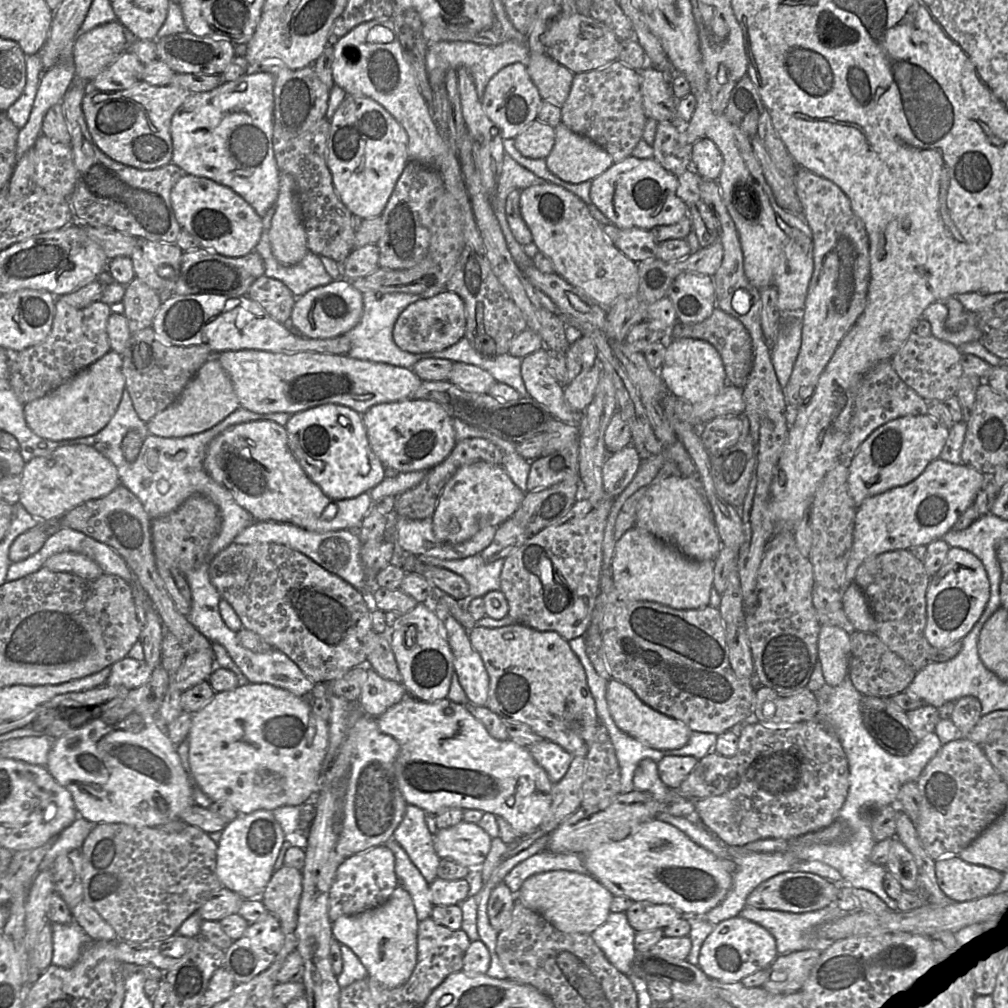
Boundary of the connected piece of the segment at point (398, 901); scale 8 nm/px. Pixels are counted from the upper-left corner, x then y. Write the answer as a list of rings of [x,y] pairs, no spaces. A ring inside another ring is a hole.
[[[397,886],[380,906],[359,915],[341,916],[332,922],[332,934],[334,940],[348,946],[357,955],[369,977],[388,988],[396,988],[407,982],[416,966],[418,926],[419,921],[410,895],[402,887]]]

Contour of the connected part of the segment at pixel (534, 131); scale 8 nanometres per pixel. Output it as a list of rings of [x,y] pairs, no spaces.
[[[535,119],[514,138],[514,143],[524,157],[546,159],[555,144],[555,128]]]

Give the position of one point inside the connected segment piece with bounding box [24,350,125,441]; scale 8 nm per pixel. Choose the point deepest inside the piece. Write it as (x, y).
(82, 406)

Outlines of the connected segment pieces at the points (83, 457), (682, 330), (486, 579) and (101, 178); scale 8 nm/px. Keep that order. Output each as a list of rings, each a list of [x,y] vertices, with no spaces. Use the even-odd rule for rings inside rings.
[[[64,445],[47,456],[25,463],[19,502],[41,521],[57,521],[65,513],[89,500],[102,498],[120,485],[116,466],[94,446]]]
[[[716,307],[704,321],[696,324],[676,323],[669,331],[673,339],[695,338],[704,340],[715,347],[721,356],[727,376],[727,382],[742,388],[752,369],[753,352],[751,338],[742,323],[720,308]]]
[[[481,554],[457,560],[442,560],[427,556],[432,566],[448,569],[462,576],[469,586],[469,598],[483,597],[487,592],[500,590],[500,574],[504,559],[486,562]]]
[[[75,78],[61,105],[71,137],[73,160],[77,171],[75,188],[69,198],[77,221],[90,226],[110,228],[138,239],[176,244],[182,231],[171,204],[173,186],[186,174],[169,163],[152,170],[140,170],[116,162],[94,143],[82,111],[82,100],[90,83]]]

